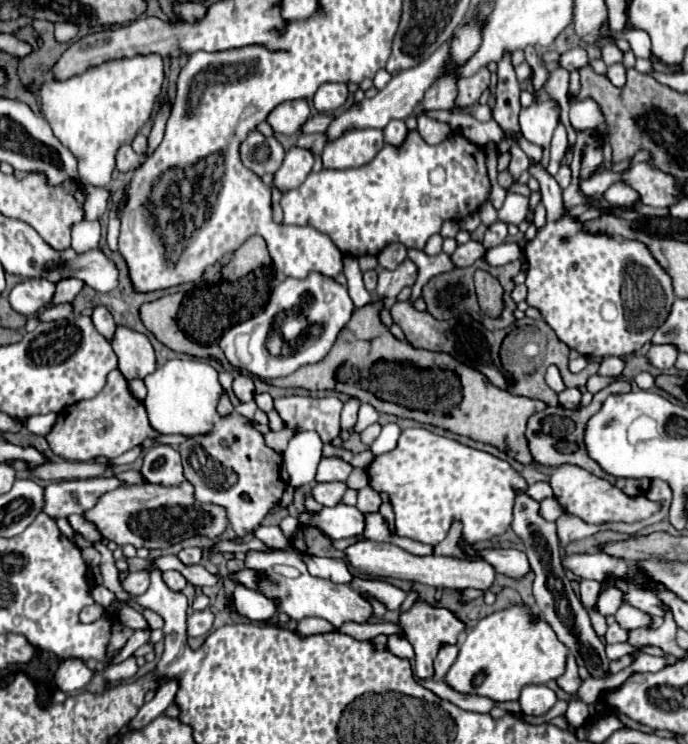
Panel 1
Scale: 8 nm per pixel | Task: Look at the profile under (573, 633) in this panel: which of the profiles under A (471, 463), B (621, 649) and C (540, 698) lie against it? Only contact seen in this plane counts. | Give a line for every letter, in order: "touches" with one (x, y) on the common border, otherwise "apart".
A: touches (513, 507)
B: touches (605, 652)
C: apart

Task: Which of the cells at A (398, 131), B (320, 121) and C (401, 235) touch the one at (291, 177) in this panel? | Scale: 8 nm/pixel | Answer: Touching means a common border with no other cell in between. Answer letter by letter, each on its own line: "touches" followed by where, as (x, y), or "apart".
A: apart
B: apart
C: touches (297, 186)

